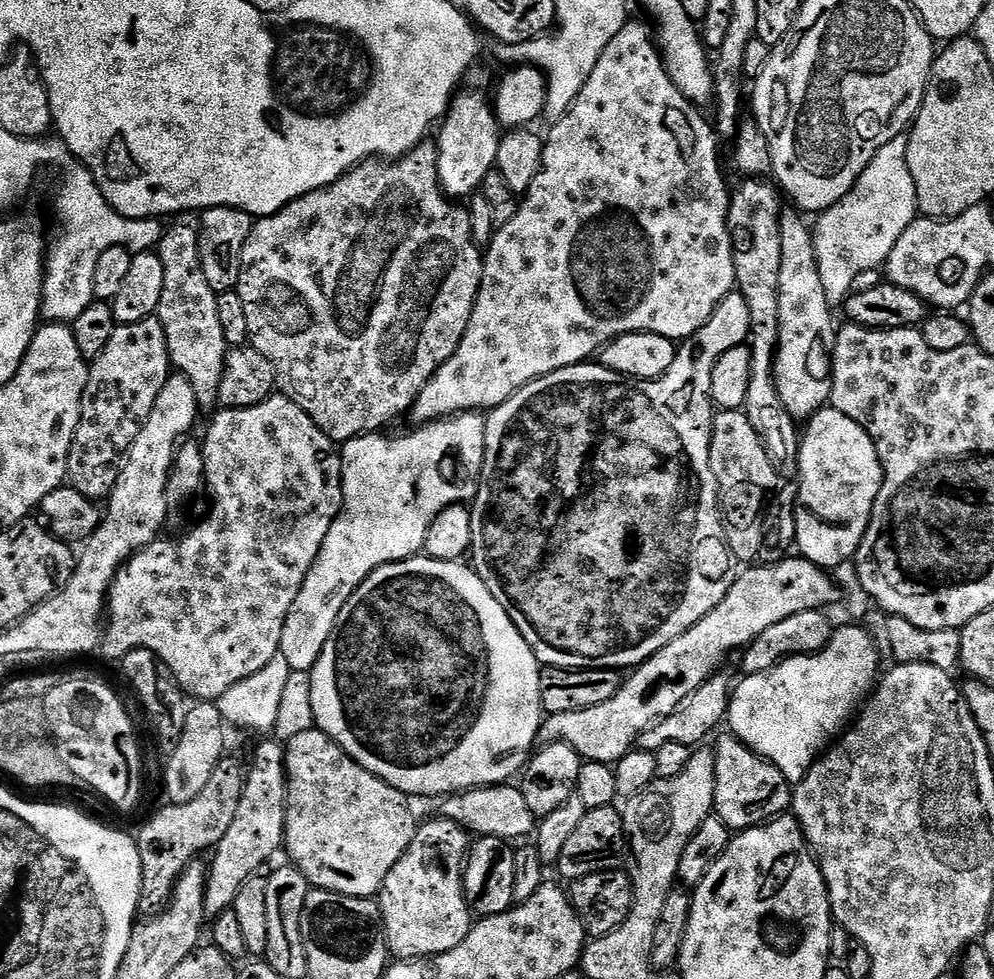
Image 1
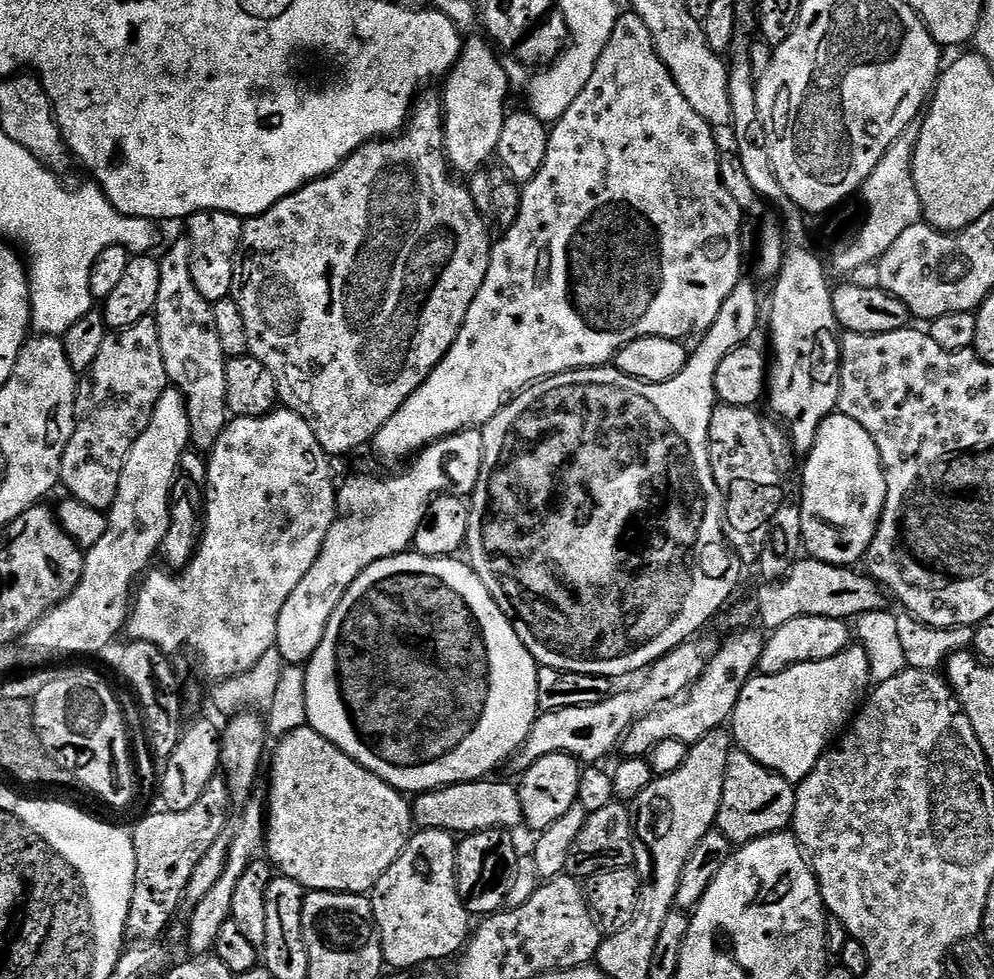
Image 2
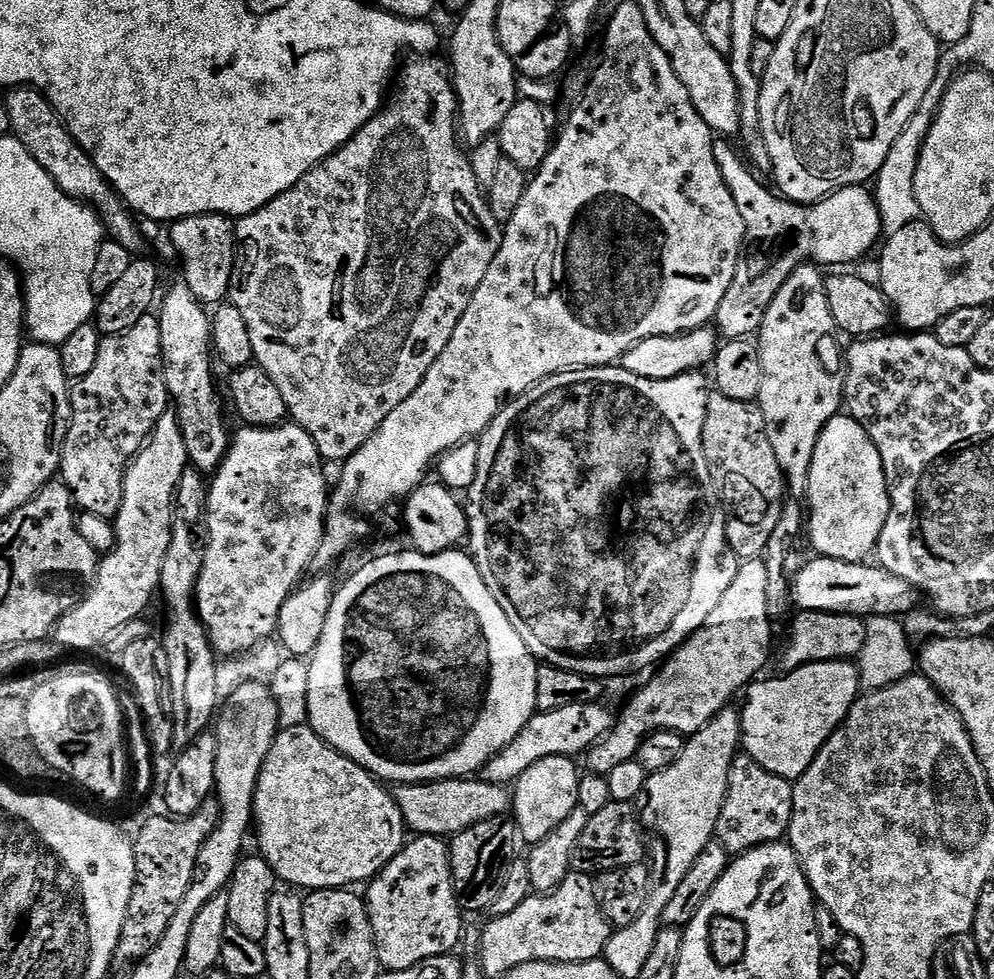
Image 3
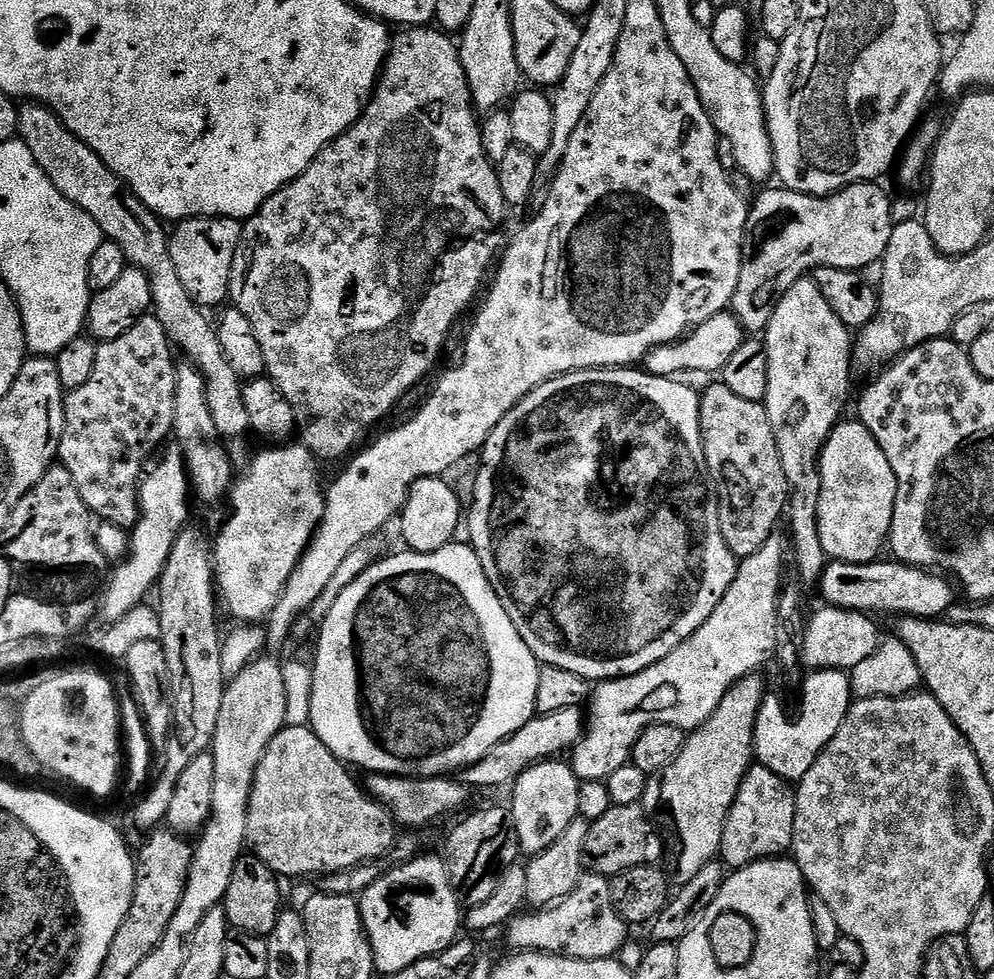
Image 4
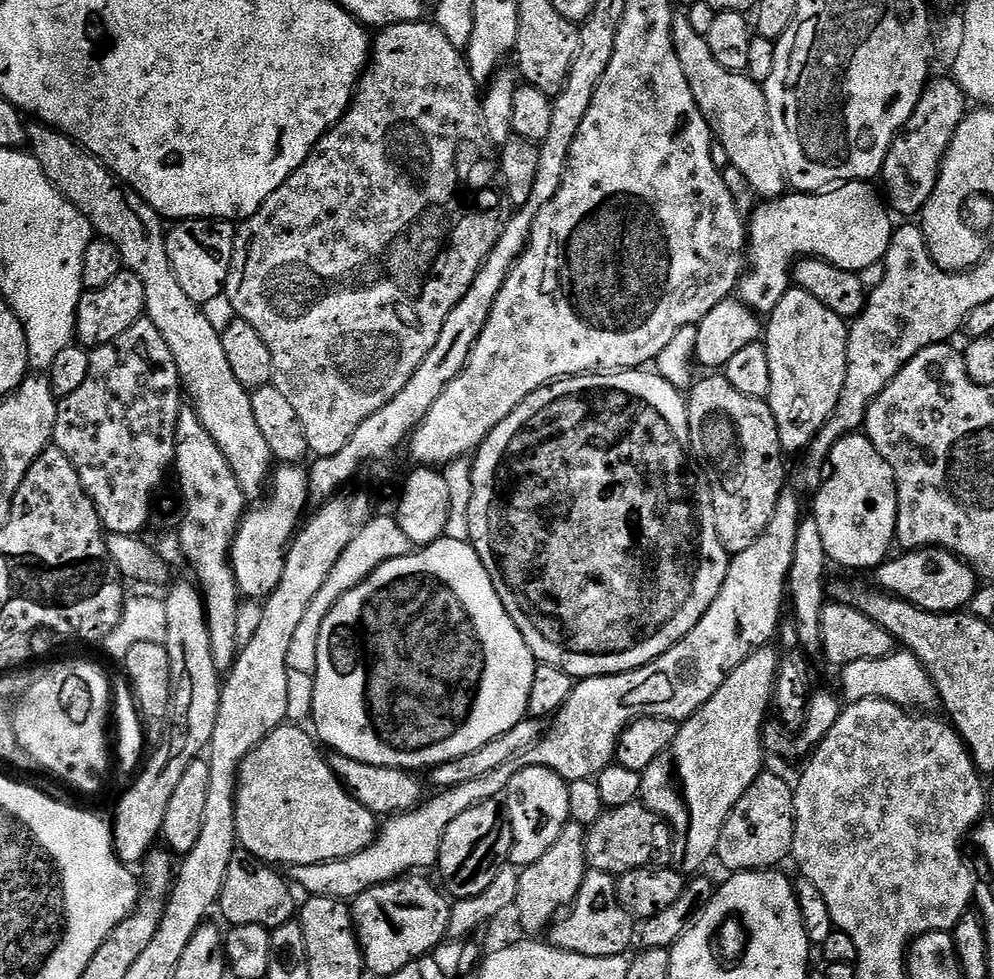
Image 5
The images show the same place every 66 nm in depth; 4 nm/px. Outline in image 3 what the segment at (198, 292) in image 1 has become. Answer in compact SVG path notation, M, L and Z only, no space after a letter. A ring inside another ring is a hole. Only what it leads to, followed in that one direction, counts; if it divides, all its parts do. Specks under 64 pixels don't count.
M176 282L166 292L167 288L158 304L158 319L168 395L174 401L182 438L186 438L189 465L199 472L214 474L222 466L224 455L228 452L230 431L228 420L224 417L224 404L216 389L216 372L212 369L212 321L205 305L190 294L190 286Z

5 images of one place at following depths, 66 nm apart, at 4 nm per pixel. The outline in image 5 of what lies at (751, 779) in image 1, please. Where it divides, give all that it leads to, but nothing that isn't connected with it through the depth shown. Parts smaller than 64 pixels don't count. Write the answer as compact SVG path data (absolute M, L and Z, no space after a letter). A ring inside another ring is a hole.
M765 770L742 794L742 798L730 810L718 838L715 859L720 860L729 873L766 872L781 867L780 863L791 857L796 829L796 798L791 783L787 784L771 770Z

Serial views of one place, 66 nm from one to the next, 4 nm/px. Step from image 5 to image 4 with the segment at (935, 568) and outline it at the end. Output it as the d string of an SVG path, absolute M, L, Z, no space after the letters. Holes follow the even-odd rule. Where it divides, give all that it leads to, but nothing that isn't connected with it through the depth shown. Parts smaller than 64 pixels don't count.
M887 559L871 564L847 564L841 560L829 563L818 581L818 589L824 595L823 603L855 612L890 612L894 618L920 616L923 620L943 617L953 606L953 585L943 575Z

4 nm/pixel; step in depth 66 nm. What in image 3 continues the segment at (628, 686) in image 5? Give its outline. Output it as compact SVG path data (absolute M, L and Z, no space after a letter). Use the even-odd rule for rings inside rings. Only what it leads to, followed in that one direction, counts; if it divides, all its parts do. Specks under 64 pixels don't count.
M763 559L745 560L740 565L738 574L730 586L726 586L726 594L714 606L710 618L693 636L688 637L675 652L663 661L664 673L644 684L628 700L628 705L615 717L612 731L586 753L589 773L607 776L614 766L622 766L622 762L635 760L636 752L651 732L670 730L681 734L691 734L702 730L722 709L733 703L736 695L747 689L761 675L760 672L768 664L768 655L772 652L772 620L768 611L768 575Z

